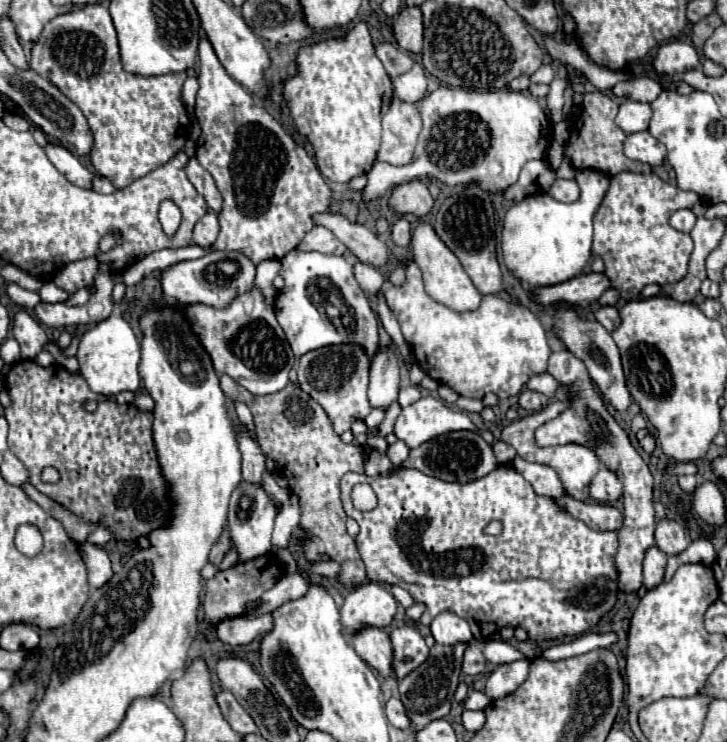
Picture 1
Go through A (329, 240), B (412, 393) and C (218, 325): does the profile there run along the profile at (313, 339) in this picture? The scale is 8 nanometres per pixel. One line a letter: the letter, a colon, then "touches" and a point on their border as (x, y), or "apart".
A: touches (320, 252)
B: apart
C: touches (284, 334)

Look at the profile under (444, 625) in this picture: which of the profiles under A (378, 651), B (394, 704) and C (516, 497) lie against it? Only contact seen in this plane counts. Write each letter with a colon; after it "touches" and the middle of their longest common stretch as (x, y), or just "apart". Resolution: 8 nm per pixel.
A: apart
B: apart
C: touches (456, 615)

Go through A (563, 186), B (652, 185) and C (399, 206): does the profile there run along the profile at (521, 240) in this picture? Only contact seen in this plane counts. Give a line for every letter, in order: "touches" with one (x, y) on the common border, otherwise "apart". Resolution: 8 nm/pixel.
A: touches (565, 201)
B: touches (594, 214)
C: apart

